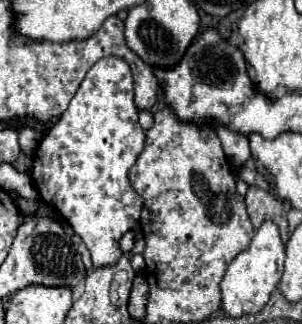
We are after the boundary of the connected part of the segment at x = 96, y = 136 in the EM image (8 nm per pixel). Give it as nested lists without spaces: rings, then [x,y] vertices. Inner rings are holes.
[[[110,56],[110,58],[100,58],[100,60],[88,70],[88,74],[86,74],[86,78],[82,80],[78,92],[76,92],[74,98],[70,100],[66,112],[64,112],[64,114],[60,116],[60,120],[50,128],[50,132],[48,132],[46,138],[40,142],[40,146],[37,147],[36,154],[34,154],[32,178],[34,178],[34,182],[36,182],[38,194],[40,194],[46,202],[54,204],[54,206],[58,208],[58,212],[70,222],[70,226],[74,228],[74,232],[76,232],[78,236],[82,236],[82,240],[86,242],[88,250],[92,252],[92,264],[94,264],[96,268],[110,266],[110,264],[114,264],[114,262],[122,256],[122,250],[120,250],[120,238],[122,238],[128,230],[138,228],[138,218],[140,218],[140,210],[142,210],[142,198],[134,192],[134,188],[130,186],[130,180],[128,180],[128,170],[130,170],[130,166],[136,162],[138,154],[144,150],[144,130],[142,130],[140,124],[138,124],[138,108],[134,106],[133,87],[134,80],[132,72],[130,72],[130,66],[128,66],[122,58],[114,58],[114,56]]]

